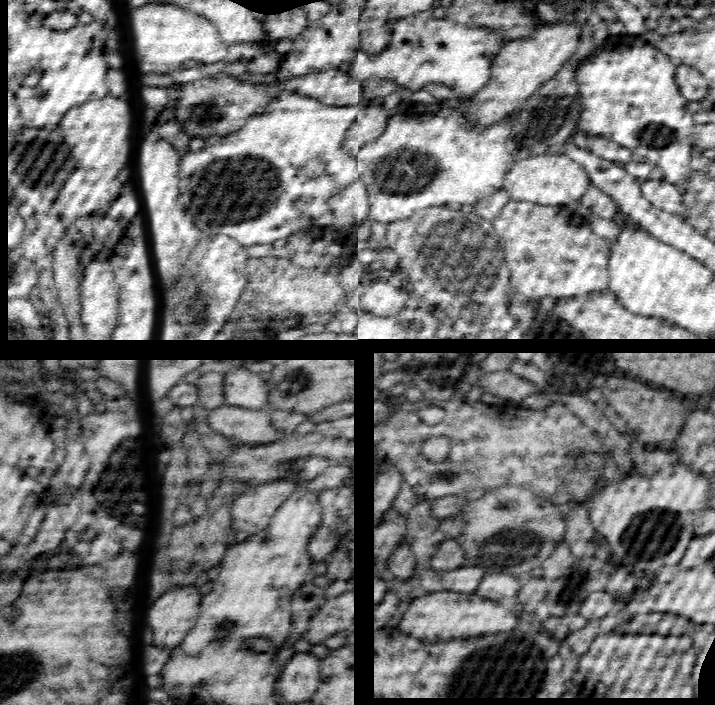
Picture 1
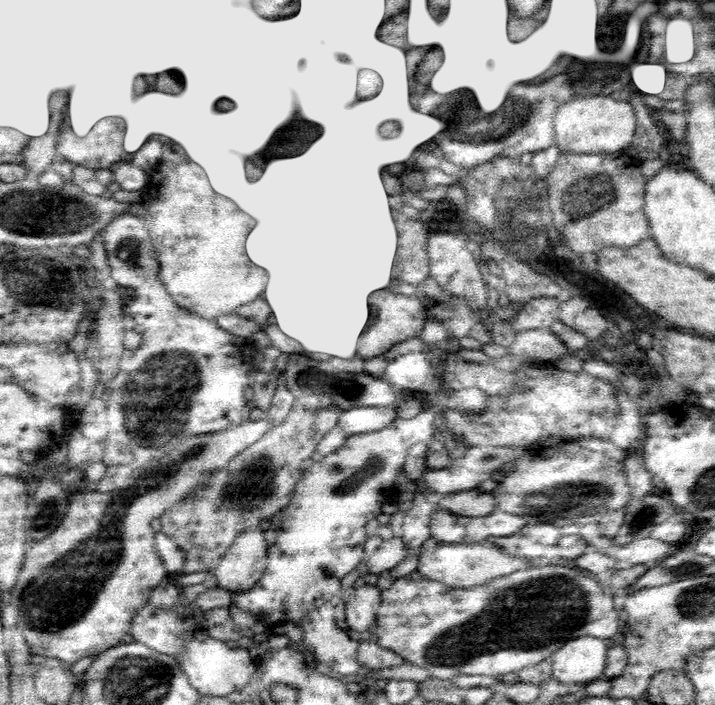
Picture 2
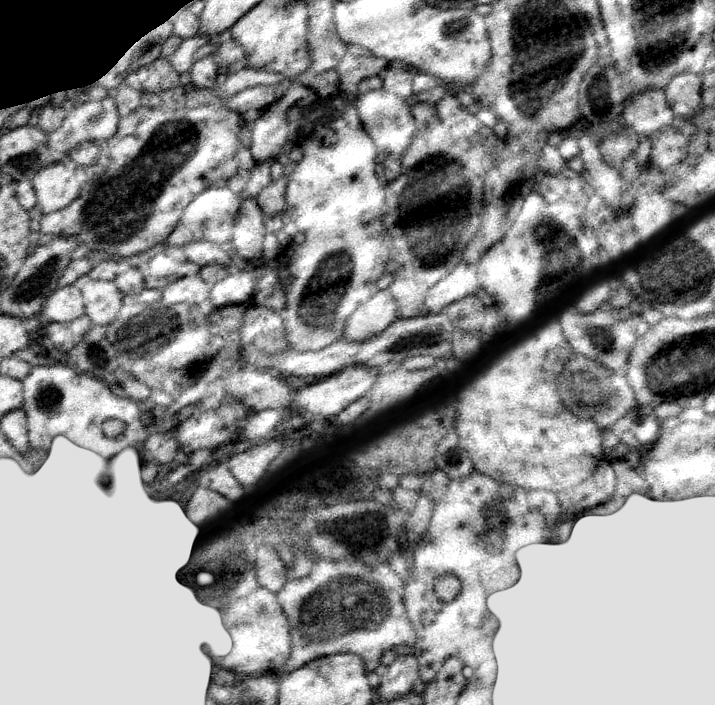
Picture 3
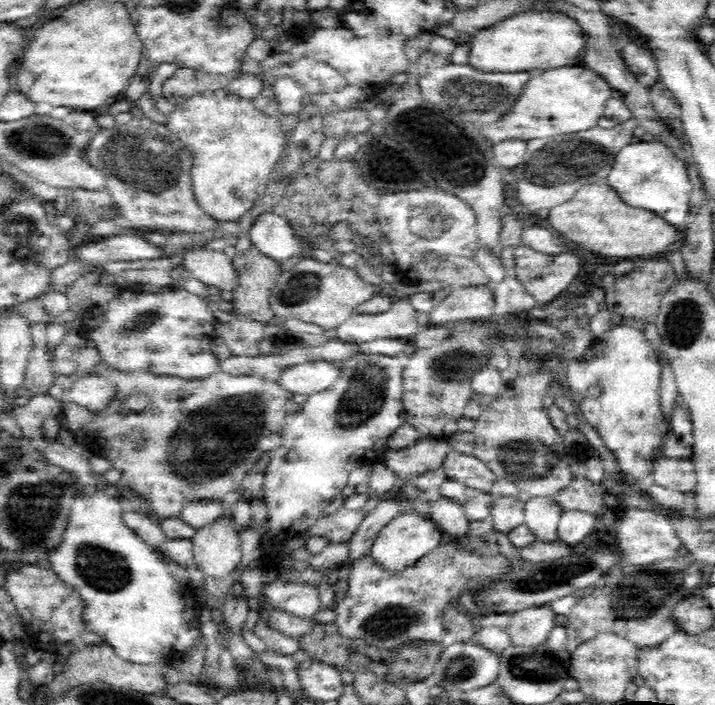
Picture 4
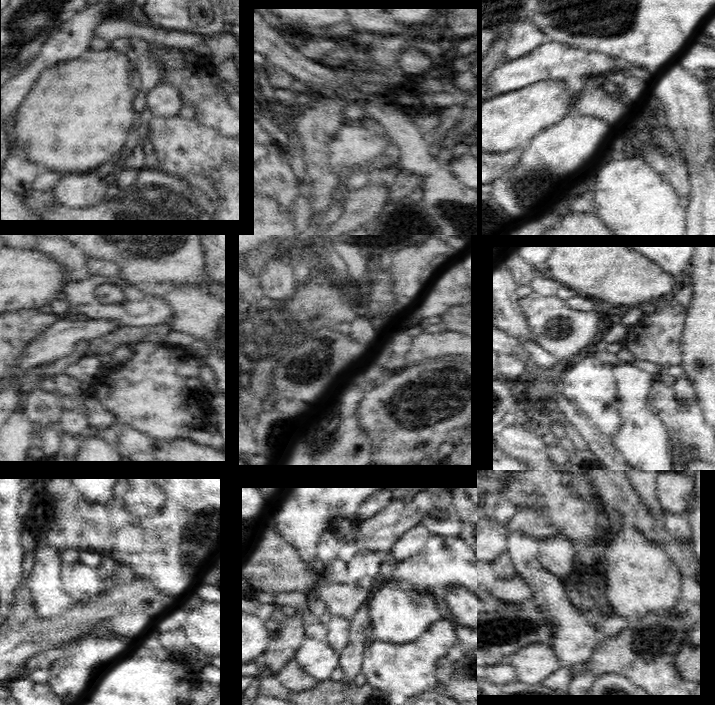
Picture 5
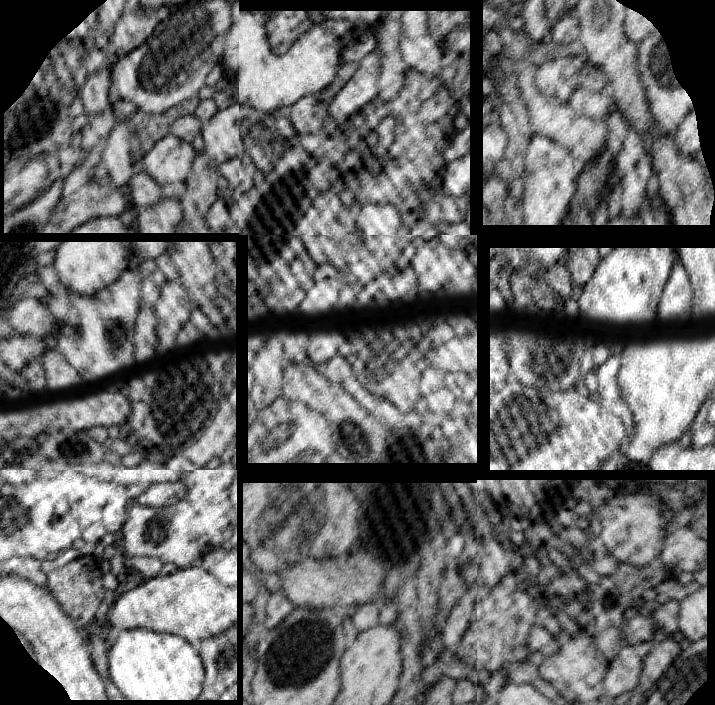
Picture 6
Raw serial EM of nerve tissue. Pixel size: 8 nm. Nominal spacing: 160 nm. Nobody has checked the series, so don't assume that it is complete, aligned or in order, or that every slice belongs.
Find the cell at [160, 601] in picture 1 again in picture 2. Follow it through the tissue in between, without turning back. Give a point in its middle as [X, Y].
[241, 566]

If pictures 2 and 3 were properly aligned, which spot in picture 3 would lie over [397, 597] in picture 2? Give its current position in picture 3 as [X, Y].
[236, 172]

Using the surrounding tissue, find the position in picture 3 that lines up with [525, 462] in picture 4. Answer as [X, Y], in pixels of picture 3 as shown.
[149, 331]

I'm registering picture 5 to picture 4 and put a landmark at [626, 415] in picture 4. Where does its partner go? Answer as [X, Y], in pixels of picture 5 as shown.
[646, 450]

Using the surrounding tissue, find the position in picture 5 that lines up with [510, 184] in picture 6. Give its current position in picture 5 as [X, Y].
[42, 390]

